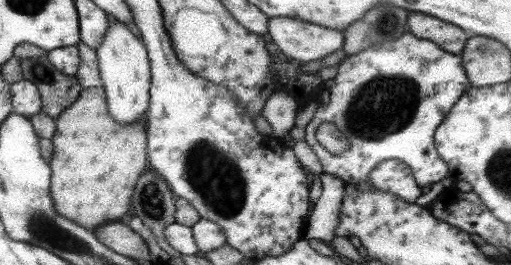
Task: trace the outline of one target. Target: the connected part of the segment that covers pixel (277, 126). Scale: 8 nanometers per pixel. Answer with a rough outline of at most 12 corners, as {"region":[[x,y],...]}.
{"region":[[279,89],[260,114],[274,137],[294,127],[299,110],[294,98]]}

